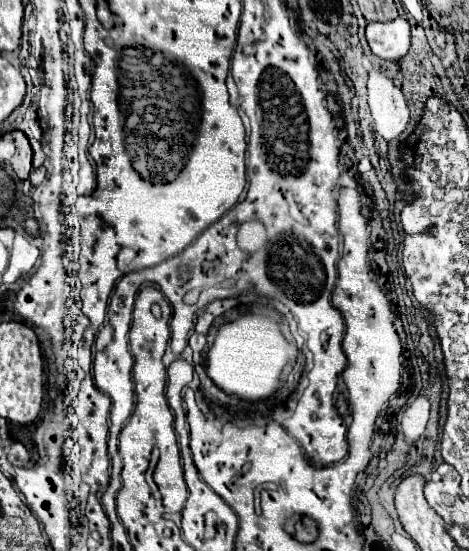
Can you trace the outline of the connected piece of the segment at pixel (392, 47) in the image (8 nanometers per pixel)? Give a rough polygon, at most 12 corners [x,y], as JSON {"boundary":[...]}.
{"boundary":[[409,22],[367,24],[375,56],[397,62],[409,52]]}

